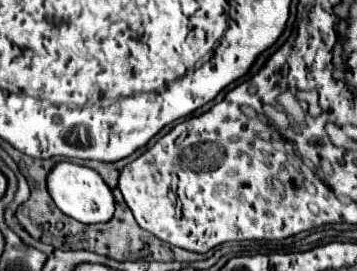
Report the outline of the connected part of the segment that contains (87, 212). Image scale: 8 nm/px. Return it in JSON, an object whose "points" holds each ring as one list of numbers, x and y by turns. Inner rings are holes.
{"points":[[57,161,55,167,47,175,47,189,55,205,65,215,81,223,107,223,113,217,113,211,115,211,113,193,105,185,105,181,99,177,99,173,89,167,83,167,71,161]]}

